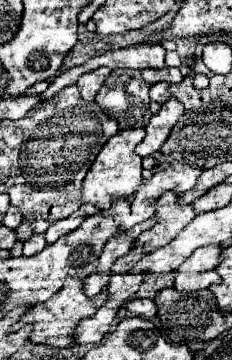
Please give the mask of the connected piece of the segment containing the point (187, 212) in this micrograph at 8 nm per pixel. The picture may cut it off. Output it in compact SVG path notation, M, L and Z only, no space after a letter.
M164 193L156 205L158 223L152 229L140 233L140 237L136 239L136 245L146 245L146 251L168 245L180 233L180 229L184 229L184 225L188 225L196 217L192 205L180 205L178 195L174 193Z

